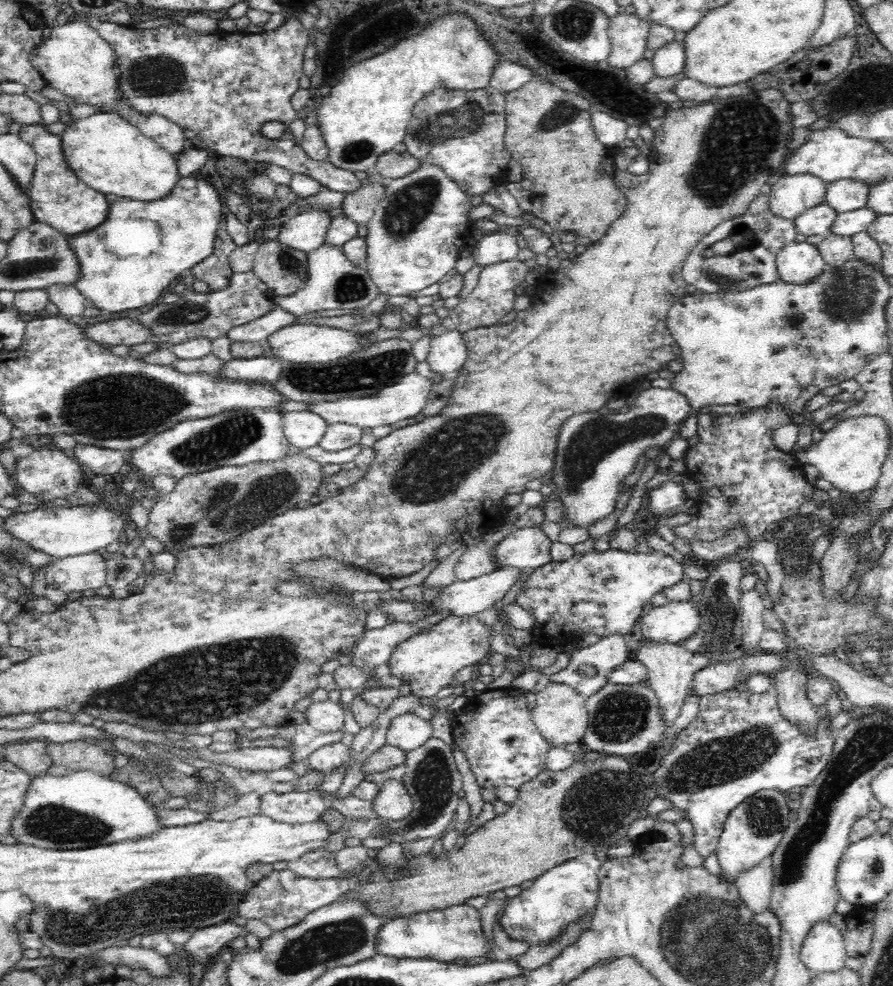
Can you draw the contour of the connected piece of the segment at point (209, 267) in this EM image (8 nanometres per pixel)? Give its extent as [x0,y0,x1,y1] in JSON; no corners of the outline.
[190,228,237,292]

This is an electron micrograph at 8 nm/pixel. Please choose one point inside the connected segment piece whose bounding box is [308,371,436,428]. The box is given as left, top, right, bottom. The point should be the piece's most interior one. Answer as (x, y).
(406, 398)

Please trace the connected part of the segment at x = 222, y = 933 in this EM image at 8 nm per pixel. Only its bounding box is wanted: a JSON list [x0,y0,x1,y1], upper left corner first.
[181,921,250,963]

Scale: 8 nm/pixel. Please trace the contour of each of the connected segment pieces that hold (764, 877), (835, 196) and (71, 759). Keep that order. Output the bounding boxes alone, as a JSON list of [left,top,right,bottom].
[[733,854,774,911],[826,179,871,213],[45,742,114,777]]

